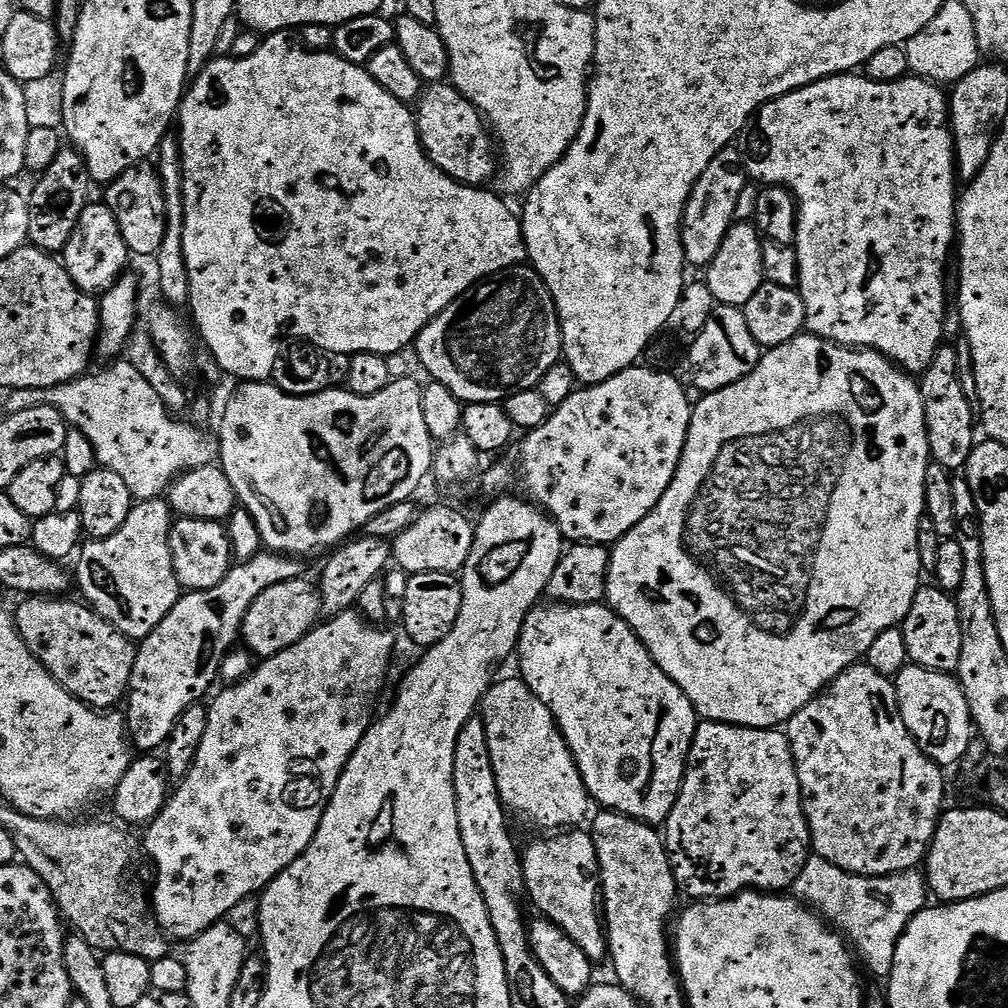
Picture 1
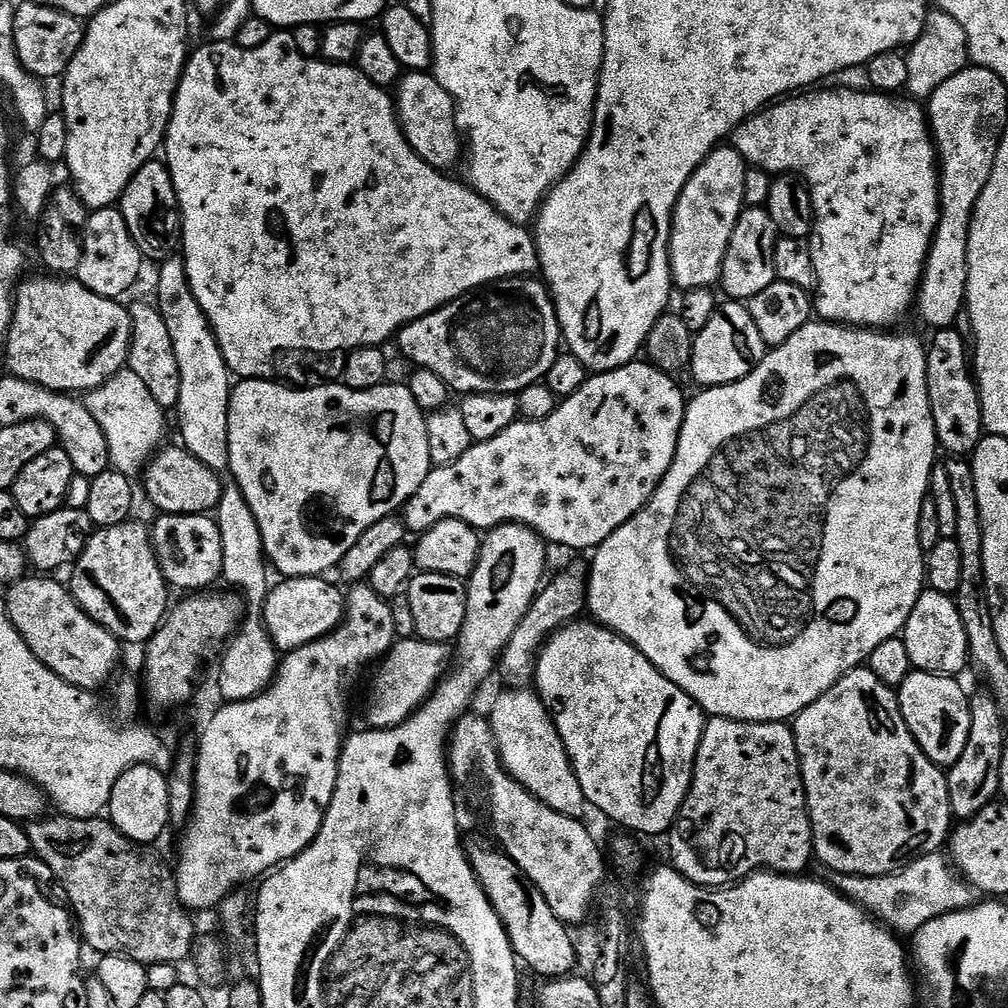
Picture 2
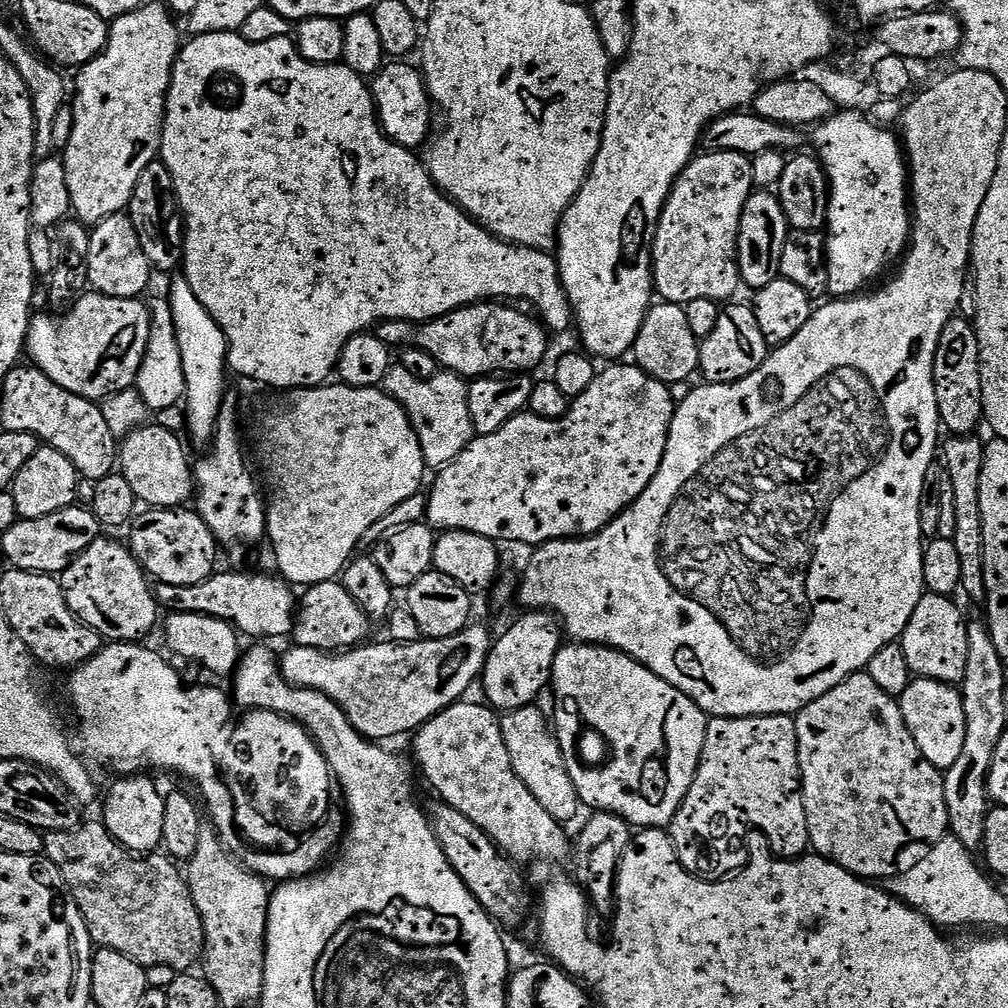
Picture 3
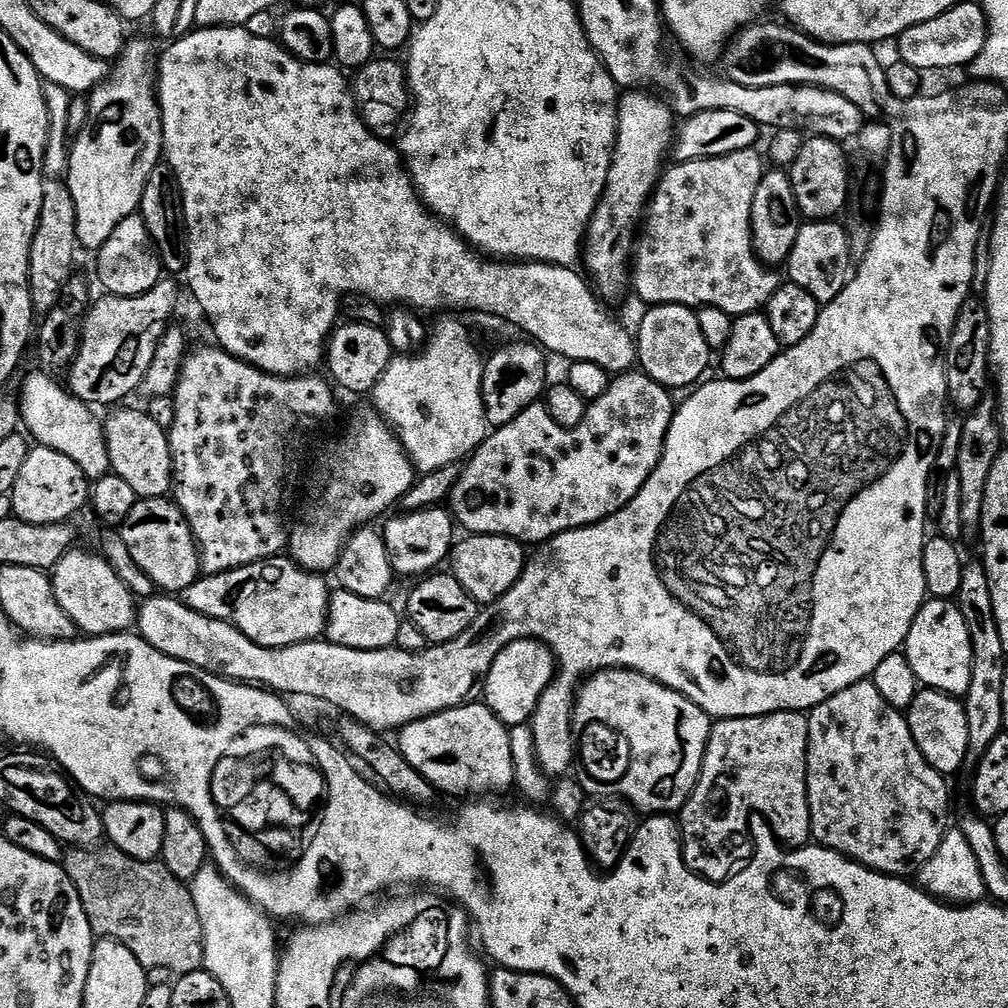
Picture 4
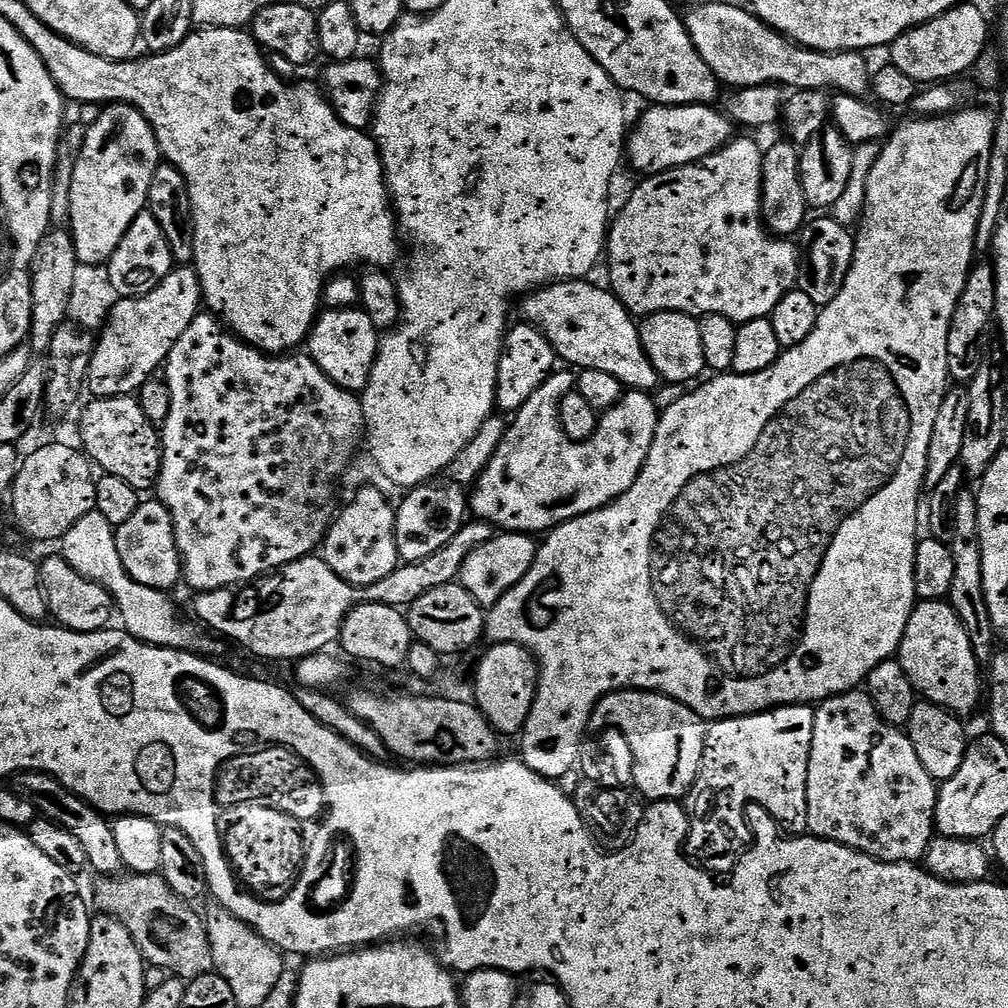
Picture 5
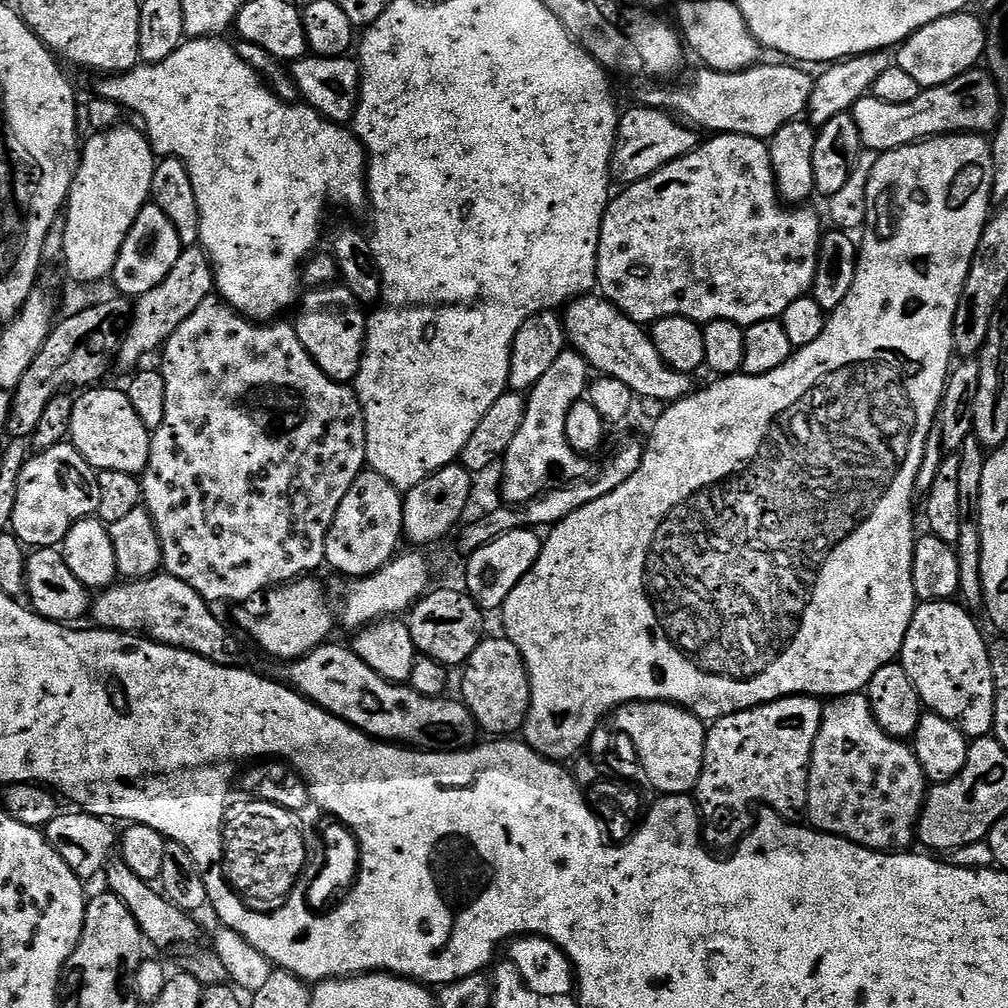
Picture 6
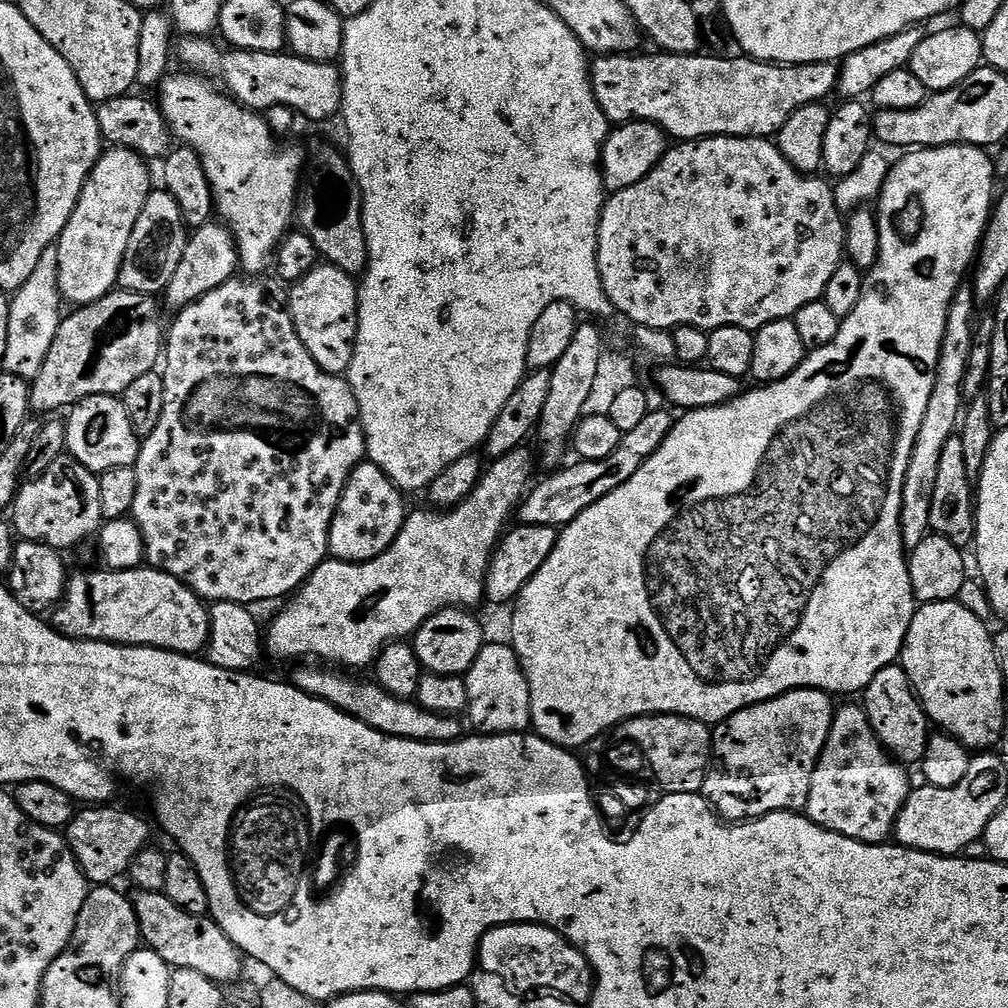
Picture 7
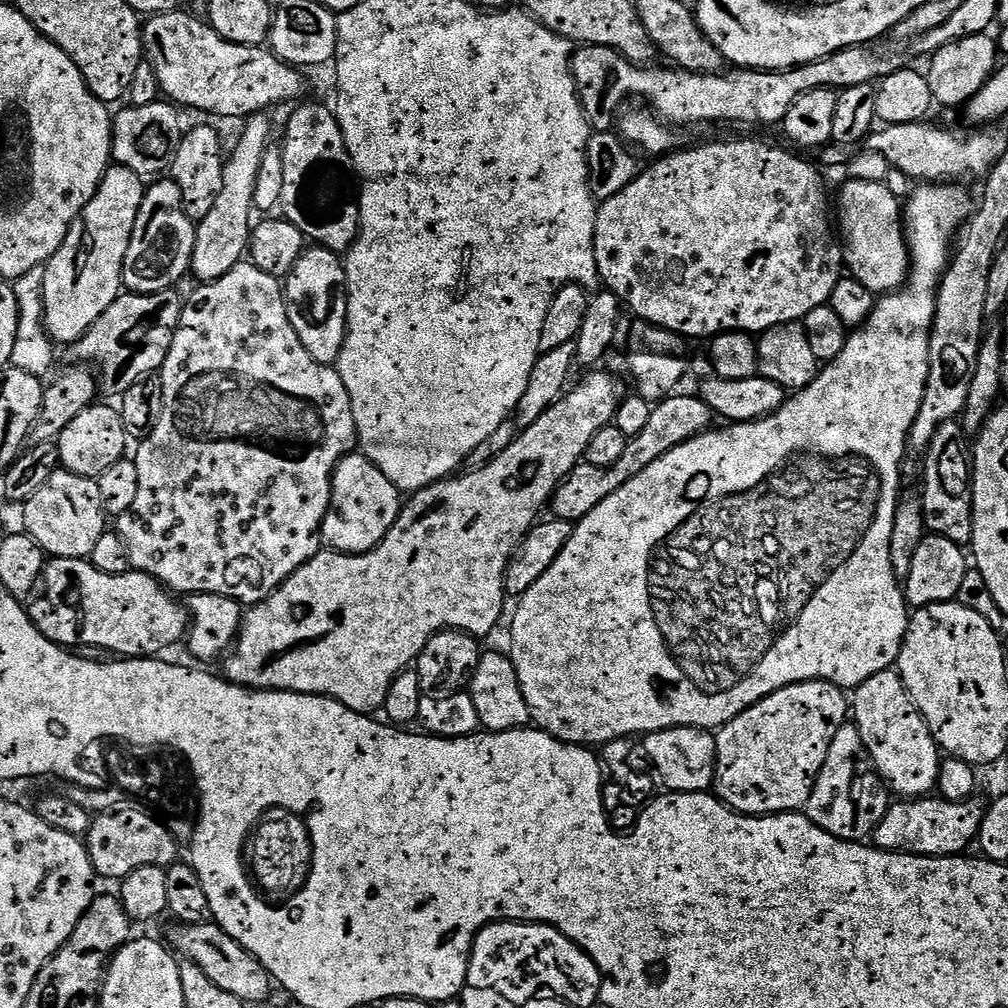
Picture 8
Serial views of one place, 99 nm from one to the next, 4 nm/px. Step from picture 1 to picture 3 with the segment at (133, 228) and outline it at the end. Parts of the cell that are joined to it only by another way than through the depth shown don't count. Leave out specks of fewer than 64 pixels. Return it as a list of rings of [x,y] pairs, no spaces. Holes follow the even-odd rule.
[[[154,159],[146,170],[142,170],[142,178],[138,178],[138,186],[134,186],[126,214],[130,222],[134,222],[134,230],[138,230],[138,242],[142,242],[142,250],[153,269],[175,273],[184,258],[182,213],[174,190],[174,178],[170,178],[170,170],[166,170],[163,160]]]

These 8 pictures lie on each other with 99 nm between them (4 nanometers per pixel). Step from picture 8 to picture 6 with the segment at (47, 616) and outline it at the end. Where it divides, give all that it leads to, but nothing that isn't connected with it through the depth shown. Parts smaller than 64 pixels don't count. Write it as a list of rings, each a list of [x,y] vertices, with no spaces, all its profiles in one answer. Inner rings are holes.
[[[157,574],[147,580],[117,582],[103,589],[93,599],[90,620],[95,627],[109,632],[139,634],[157,644],[184,648],[215,664],[239,665],[239,642],[212,612],[213,605],[203,600],[198,590],[173,576]]]

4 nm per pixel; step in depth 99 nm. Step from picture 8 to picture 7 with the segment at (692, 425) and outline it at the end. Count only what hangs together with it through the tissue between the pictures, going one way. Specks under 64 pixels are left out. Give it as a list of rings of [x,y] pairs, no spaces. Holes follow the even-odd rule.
[[[650,410],[637,428],[623,433],[618,450],[614,450],[610,458],[580,460],[570,465],[569,468],[561,467],[556,470],[561,470],[561,472],[546,477],[541,484],[539,481],[518,505],[519,523],[559,530],[565,524],[574,522],[574,518],[578,518],[582,510],[594,506],[594,502],[606,498],[606,494],[618,490],[618,486],[630,482],[630,478],[638,474],[640,467],[656,453],[658,446],[662,446],[662,442],[670,434],[674,423],[674,416],[671,414],[673,415],[668,410]]]

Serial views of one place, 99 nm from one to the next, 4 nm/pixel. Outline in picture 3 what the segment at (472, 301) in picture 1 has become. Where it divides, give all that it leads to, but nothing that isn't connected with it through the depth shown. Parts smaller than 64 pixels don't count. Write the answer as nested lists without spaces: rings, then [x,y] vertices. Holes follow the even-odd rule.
[[[508,302],[468,304],[445,316],[413,326],[411,321],[387,320],[377,325],[374,334],[384,344],[412,345],[430,354],[441,369],[465,378],[497,374],[528,374],[544,360],[548,352],[549,329],[535,315],[519,312]]]

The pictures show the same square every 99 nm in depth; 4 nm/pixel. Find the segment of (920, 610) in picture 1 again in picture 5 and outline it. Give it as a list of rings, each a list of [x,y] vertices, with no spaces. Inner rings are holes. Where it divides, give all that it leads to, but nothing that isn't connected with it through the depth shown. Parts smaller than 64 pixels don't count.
[[[920,600],[917,603],[900,643],[898,659],[917,693],[927,703],[937,704],[957,714],[975,710],[980,700],[982,664],[976,658],[966,626],[962,626],[951,603],[944,600]]]

